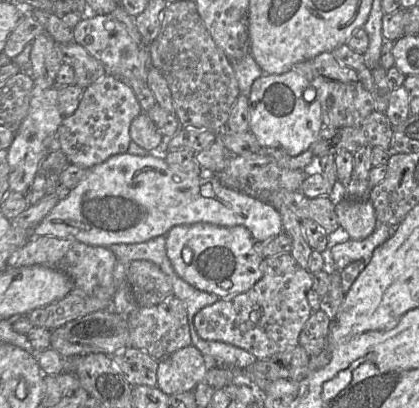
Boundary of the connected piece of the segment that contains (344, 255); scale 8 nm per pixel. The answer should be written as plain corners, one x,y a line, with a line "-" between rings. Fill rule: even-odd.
386,223
378,224
372,234
370,234
367,238
362,240
353,240
349,239
344,243
339,243
331,247
329,250
326,249
326,255
328,257
329,262
334,265
334,267
338,270
342,270
347,265
355,261
363,261
367,265
373,255
374,249
381,244
383,244
387,239
389,239
388,229
389,226

